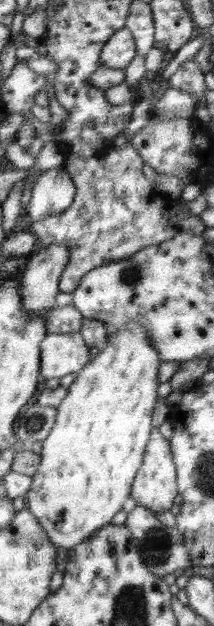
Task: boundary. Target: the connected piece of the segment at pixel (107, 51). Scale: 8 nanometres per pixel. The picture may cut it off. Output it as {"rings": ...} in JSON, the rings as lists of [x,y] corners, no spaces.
{"rings":[[[120,28],[105,42],[100,54],[101,66],[113,69],[126,69],[137,53],[133,33],[128,28]]]}

